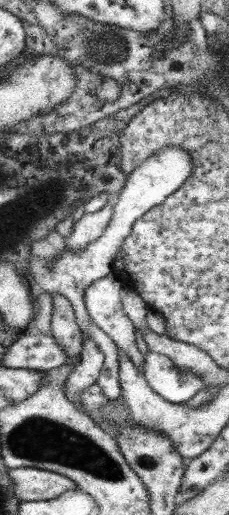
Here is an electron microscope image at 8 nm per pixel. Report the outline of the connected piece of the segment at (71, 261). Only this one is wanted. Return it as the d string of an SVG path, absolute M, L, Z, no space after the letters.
M167 146L147 157L145 161L141 162L129 175L126 176L126 181L123 183L119 195L115 198L113 207L110 211L110 218L107 222L106 228L103 229L101 235L92 241L85 249L81 251L70 251L65 249L64 252L56 257L51 262L39 260L38 257L30 255L29 264L27 264L27 271L29 277L34 278L35 285L38 285L45 291L45 293L58 293L60 296L66 297L72 305L76 324L80 331L89 338L104 355L104 360L94 381L103 392L103 395L108 400L115 400L120 397L120 385L118 382L118 347L109 339L108 335L103 333L87 315L83 296L85 288L97 281L111 274L111 264L113 258L119 251L123 240L129 235L132 230L132 225L139 219L146 211L152 207L163 202L173 191L177 191L183 181L189 177L191 169L191 158L187 156L185 151Z

